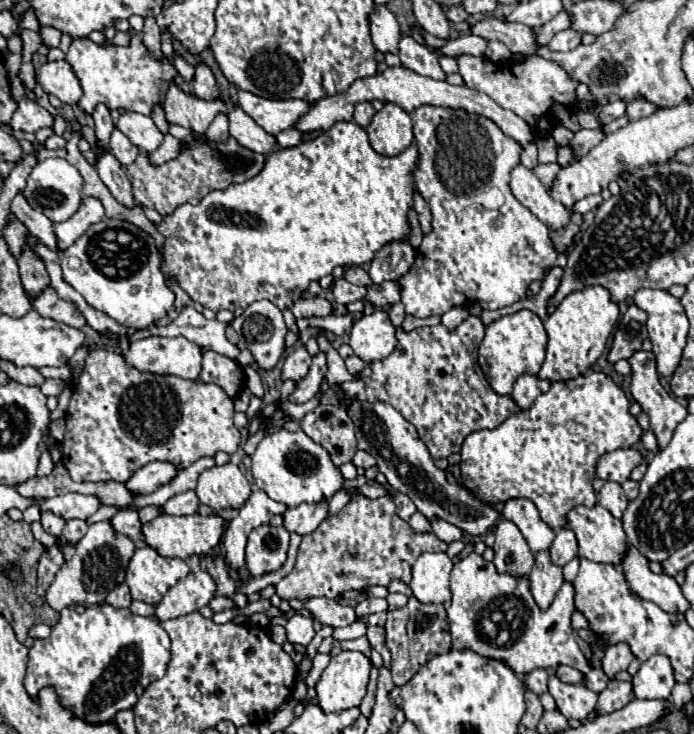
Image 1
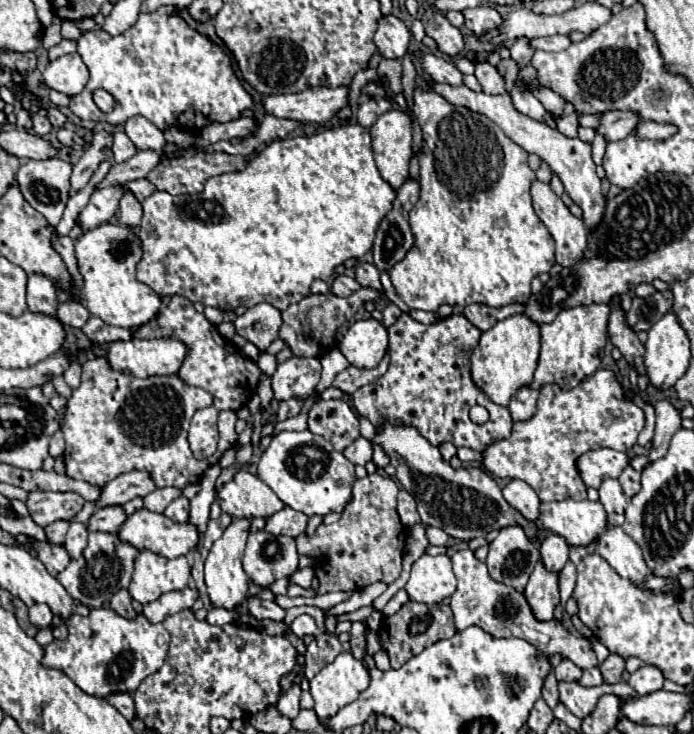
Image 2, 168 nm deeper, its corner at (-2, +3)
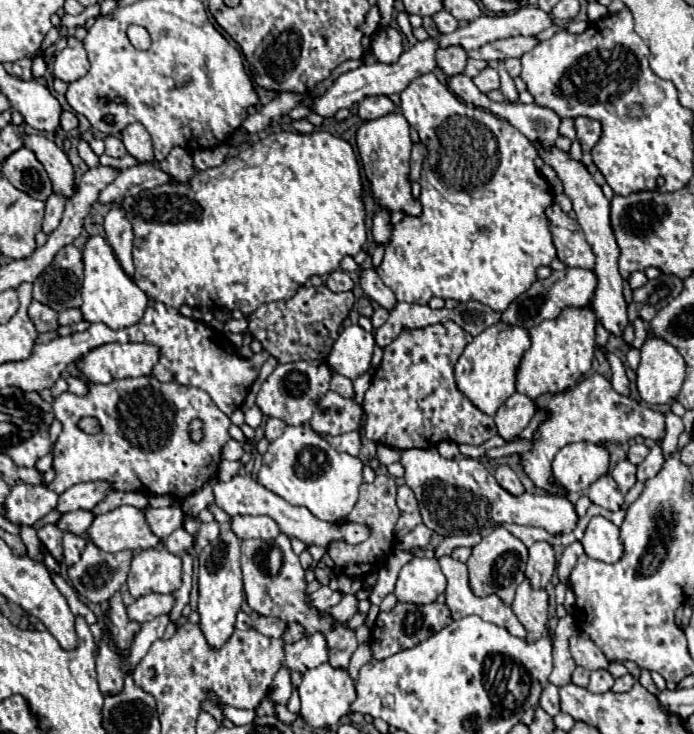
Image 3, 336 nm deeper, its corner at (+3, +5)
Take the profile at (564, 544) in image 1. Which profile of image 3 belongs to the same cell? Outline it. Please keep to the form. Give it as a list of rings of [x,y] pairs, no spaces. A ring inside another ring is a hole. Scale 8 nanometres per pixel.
[[[535,542],[529,548],[529,562],[525,576],[533,588],[545,588],[555,572],[555,550],[549,542]]]

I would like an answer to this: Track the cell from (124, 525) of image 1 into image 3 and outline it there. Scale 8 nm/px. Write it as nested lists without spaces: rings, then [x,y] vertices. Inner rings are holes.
[[[75,510],[75,512],[63,514],[63,518],[59,520],[57,526],[63,532],[73,532],[77,536],[87,536],[87,530],[89,530],[93,520],[95,520],[95,514],[91,510]]]

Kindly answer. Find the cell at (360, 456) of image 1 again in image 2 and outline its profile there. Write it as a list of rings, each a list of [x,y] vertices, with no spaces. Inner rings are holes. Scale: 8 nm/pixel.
[[[358,436],[342,454],[344,454],[352,464],[364,466],[368,460],[372,460],[372,444],[370,444],[366,438]]]

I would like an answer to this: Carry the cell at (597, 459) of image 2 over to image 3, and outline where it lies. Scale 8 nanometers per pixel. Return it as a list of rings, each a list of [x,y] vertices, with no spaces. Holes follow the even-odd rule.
[[[597,444],[563,446],[553,460],[553,476],[569,492],[585,492],[595,480],[609,472],[609,452]]]

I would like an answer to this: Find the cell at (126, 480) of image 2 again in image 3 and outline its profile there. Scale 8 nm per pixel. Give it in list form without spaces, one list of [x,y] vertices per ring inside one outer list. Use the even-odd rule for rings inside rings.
[[[97,480],[97,482],[85,482],[71,486],[61,494],[61,502],[57,506],[59,512],[71,512],[71,510],[93,510],[107,494],[111,494],[113,486],[111,482]]]

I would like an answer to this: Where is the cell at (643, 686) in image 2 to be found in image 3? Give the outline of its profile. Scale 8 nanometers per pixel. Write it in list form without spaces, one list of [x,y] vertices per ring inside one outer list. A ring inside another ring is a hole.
[[[625,674],[625,676],[621,676],[621,678],[615,680],[613,690],[617,690],[617,692],[627,692],[627,690],[631,690],[633,684],[637,684],[637,682],[639,682],[639,680],[637,680],[633,674]]]

